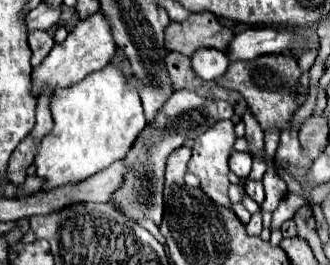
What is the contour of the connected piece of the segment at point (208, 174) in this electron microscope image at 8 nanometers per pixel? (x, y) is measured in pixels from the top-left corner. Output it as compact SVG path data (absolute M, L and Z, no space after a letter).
M219 120L215 126L211 126L207 132L203 132L199 138L195 138L195 146L193 146L193 156L187 164L187 170L191 174L195 174L201 182L201 190L217 204L223 208L231 208L231 202L227 198L227 186L229 186L229 154L233 152L233 144L235 144L235 134L233 134L233 122L231 120Z

